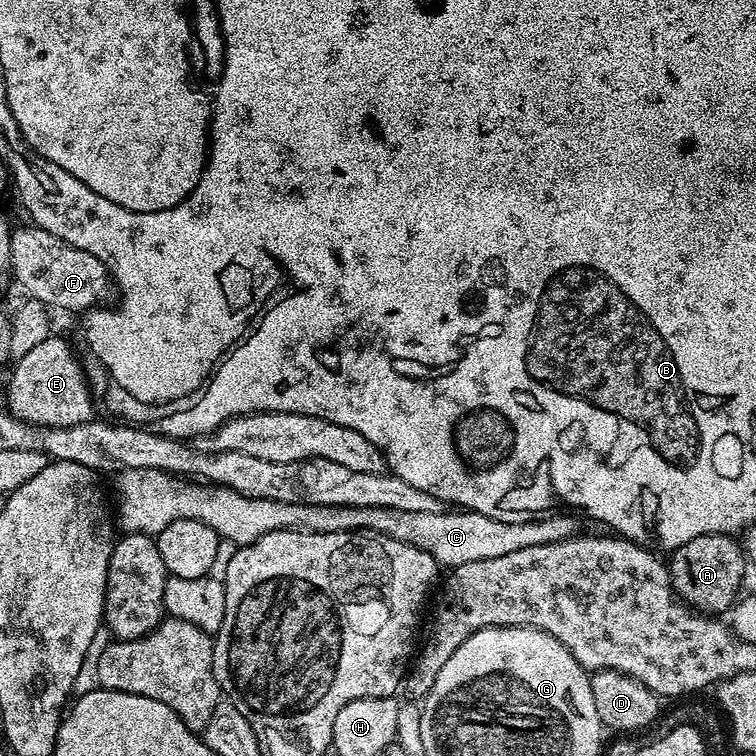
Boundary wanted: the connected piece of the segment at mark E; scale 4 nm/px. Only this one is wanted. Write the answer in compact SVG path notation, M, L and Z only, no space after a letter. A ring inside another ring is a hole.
M51 334L44 342L38 343L38 346L32 347L20 359L17 359L11 368L12 377L8 380L6 408L14 418L18 418L26 424L33 424L35 428L69 428L85 424L86 421L93 419L94 397L88 383L88 377L84 373L78 356L72 353L71 346L62 337Z

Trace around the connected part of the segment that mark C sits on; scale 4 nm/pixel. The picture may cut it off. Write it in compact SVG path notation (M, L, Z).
M121 468L115 473L117 505L132 500L132 533L143 532L145 536L157 537L170 522L179 520L197 520L210 526L221 538L229 540L231 544L243 546L253 544L267 532L280 532L283 528L295 528L301 532L355 532L357 530L371 530L373 533L389 536L407 544L418 546L426 550L436 560L437 565L451 570L466 562L478 562L482 558L496 558L501 554L510 554L510 550L522 550L526 546L538 546L546 542L558 542L567 536L577 535L578 528L568 516L549 515L542 520L530 522L498 522L494 518L486 518L486 514L469 512L467 510L441 510L438 512L403 512L394 508L327 508L317 504L287 504L274 500L253 500L244 496L233 488L223 486L209 486L207 483L189 482L179 475L164 472L161 468Z

